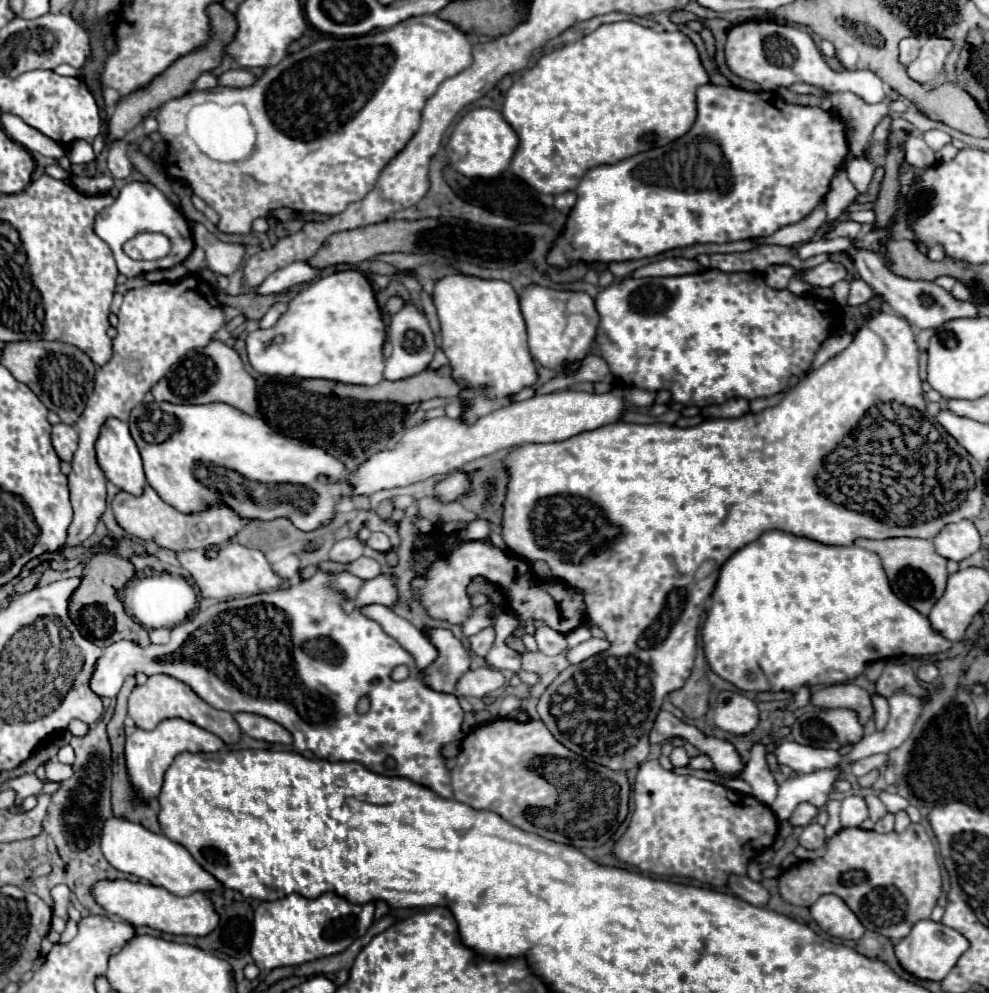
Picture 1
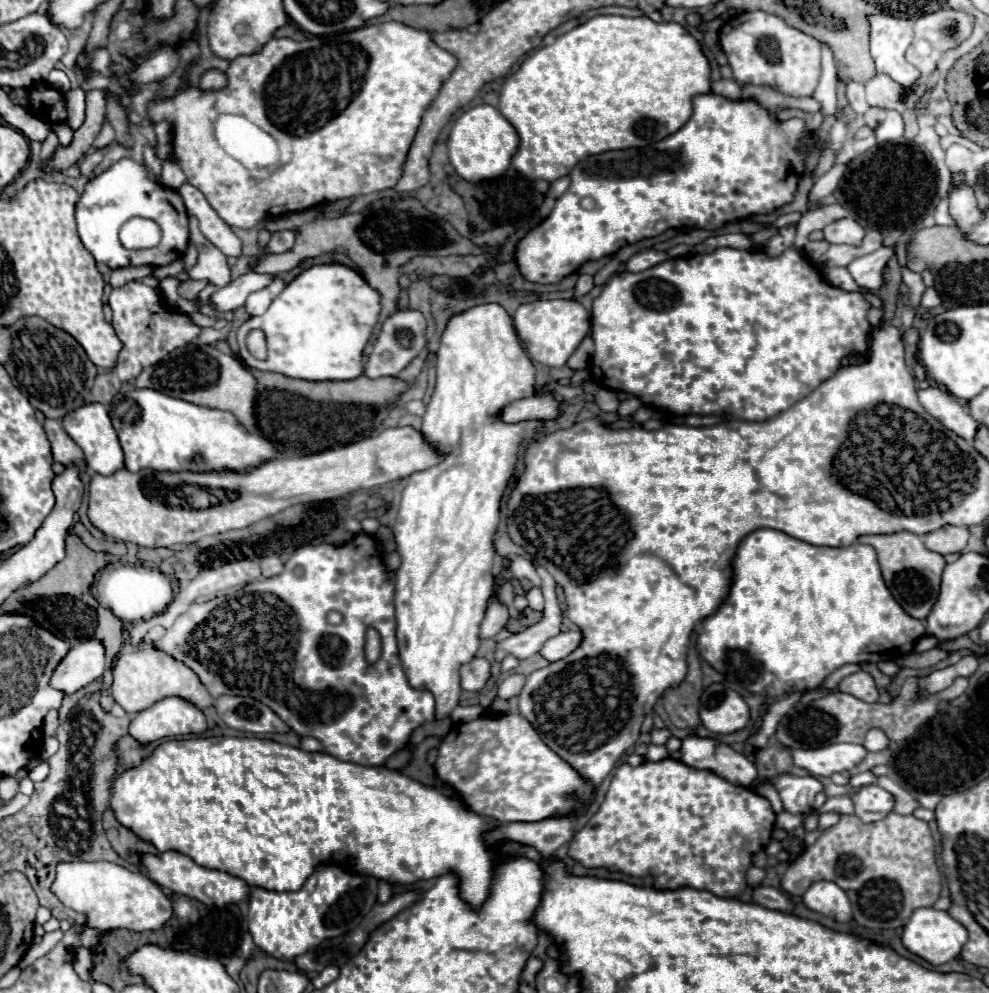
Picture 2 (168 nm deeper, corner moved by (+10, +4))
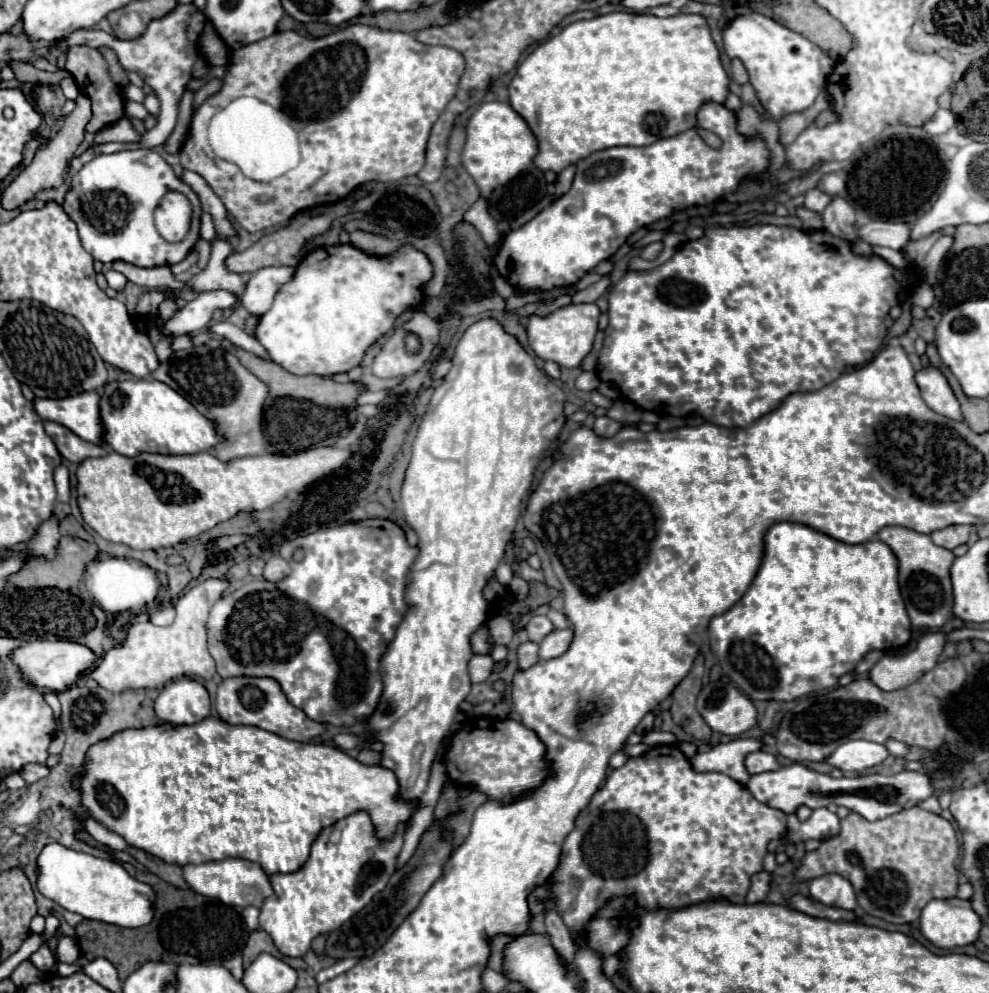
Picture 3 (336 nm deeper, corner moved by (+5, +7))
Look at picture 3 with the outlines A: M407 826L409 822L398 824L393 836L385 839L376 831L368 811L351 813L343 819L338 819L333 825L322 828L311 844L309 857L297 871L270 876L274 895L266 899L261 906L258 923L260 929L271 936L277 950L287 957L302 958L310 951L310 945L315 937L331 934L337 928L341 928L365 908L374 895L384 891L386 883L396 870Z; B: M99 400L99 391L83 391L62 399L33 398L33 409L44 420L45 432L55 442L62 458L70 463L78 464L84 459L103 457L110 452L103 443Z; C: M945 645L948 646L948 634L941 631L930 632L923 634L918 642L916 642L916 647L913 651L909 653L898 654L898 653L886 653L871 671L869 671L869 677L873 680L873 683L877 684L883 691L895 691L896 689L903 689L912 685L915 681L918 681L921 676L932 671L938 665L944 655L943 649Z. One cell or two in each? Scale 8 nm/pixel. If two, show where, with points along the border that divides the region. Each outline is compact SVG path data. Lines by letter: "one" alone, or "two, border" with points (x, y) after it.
A: one
B: two, border (44, 420), (58, 422), (82, 438), (103, 445)
C: one

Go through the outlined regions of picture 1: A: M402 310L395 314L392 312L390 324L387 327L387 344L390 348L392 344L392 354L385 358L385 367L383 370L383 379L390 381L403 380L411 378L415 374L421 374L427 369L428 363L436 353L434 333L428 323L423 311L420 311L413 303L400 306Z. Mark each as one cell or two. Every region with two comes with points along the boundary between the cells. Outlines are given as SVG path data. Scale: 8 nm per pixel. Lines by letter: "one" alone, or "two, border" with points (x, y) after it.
A: one

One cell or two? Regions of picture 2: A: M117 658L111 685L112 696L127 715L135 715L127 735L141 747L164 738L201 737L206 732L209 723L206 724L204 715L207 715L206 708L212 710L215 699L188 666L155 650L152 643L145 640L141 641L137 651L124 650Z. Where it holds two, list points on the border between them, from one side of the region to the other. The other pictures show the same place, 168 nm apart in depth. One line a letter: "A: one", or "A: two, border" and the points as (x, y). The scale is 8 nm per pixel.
A: two, border (205, 712), (181, 697), (169, 696), (134, 714)

